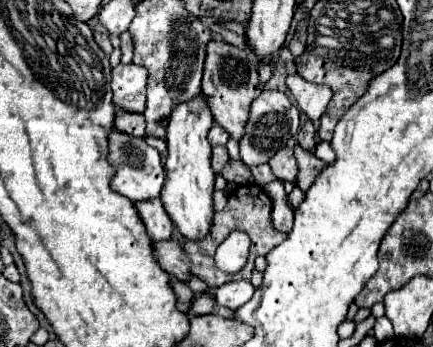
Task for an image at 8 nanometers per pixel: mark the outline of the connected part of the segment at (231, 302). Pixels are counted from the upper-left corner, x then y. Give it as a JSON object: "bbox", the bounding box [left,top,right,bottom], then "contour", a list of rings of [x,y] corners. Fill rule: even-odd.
{"bbox":[216,280,254,308],"contour":[[[232,280],[220,288],[216,288],[216,304],[226,308],[240,308],[244,306],[254,294],[254,286],[248,280]]]}

